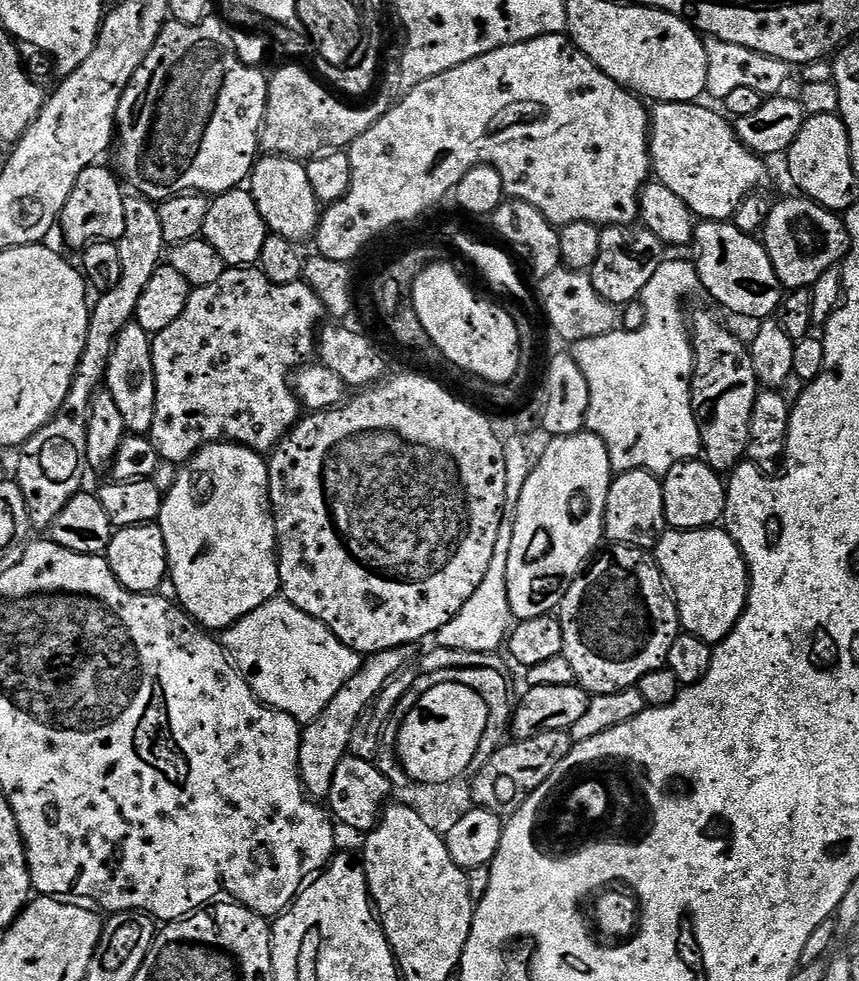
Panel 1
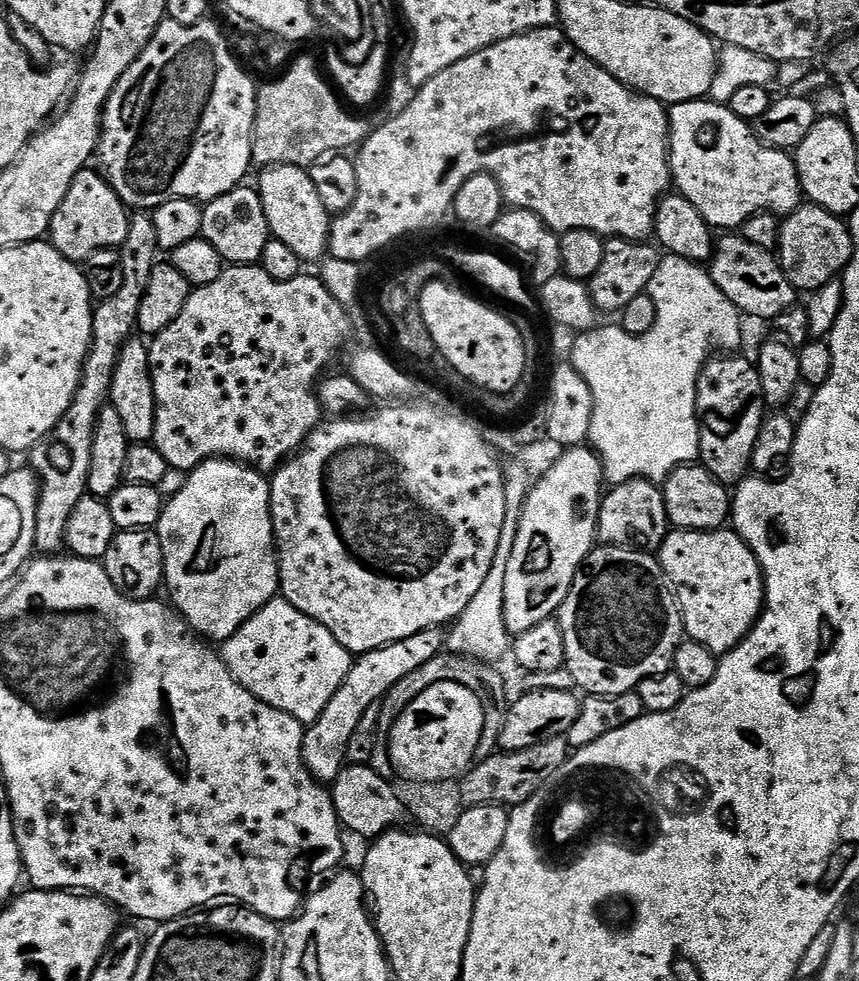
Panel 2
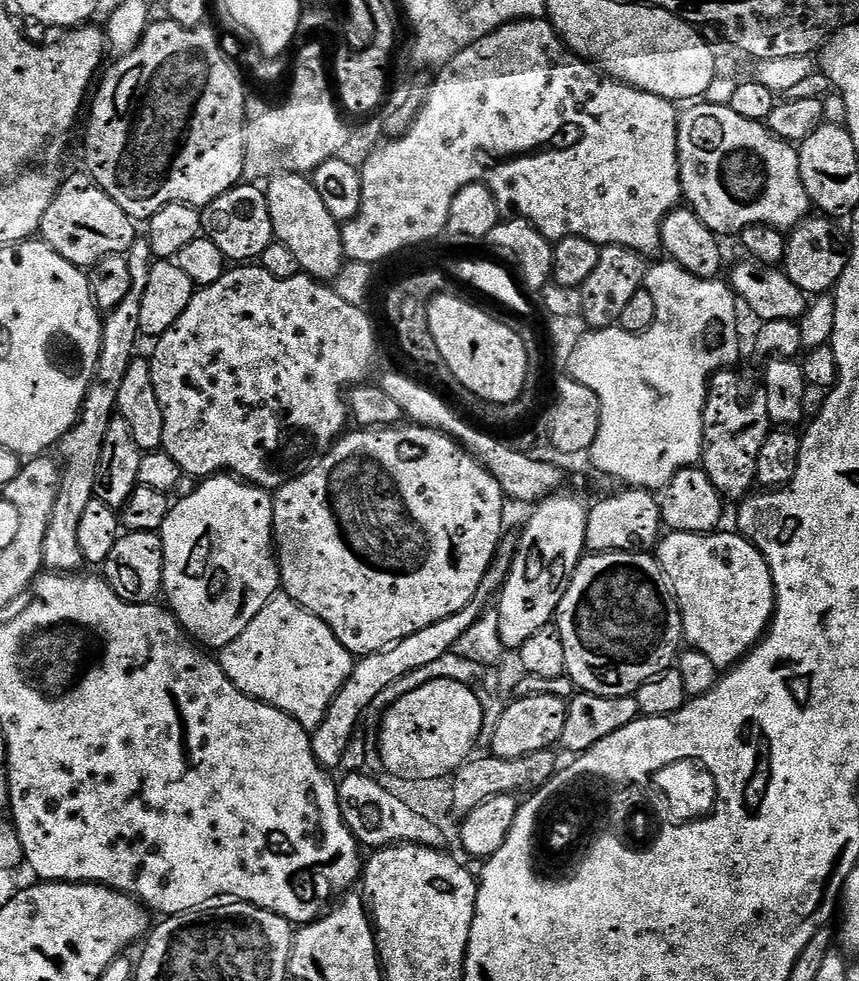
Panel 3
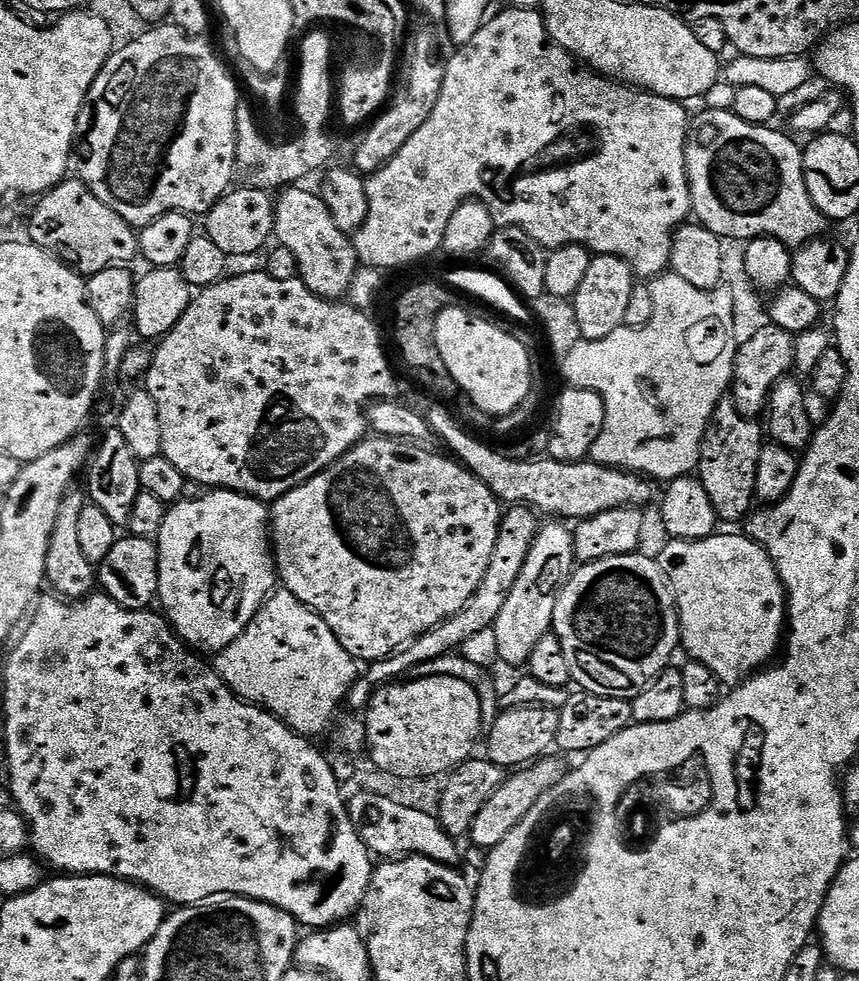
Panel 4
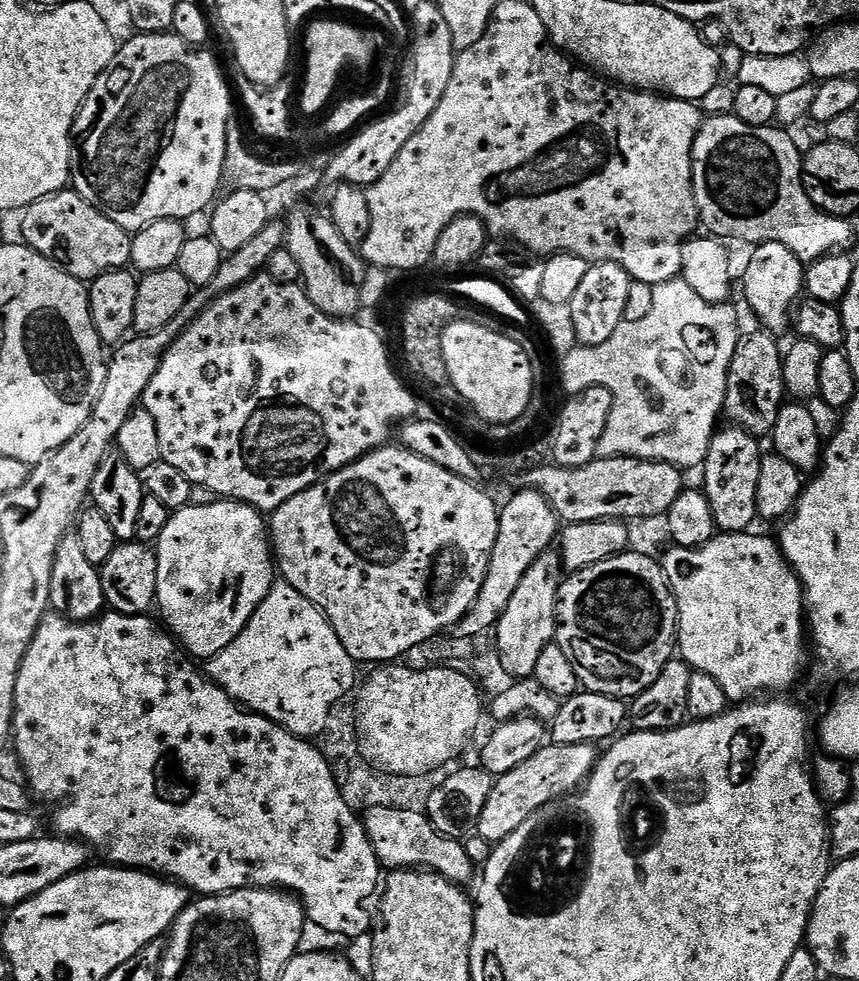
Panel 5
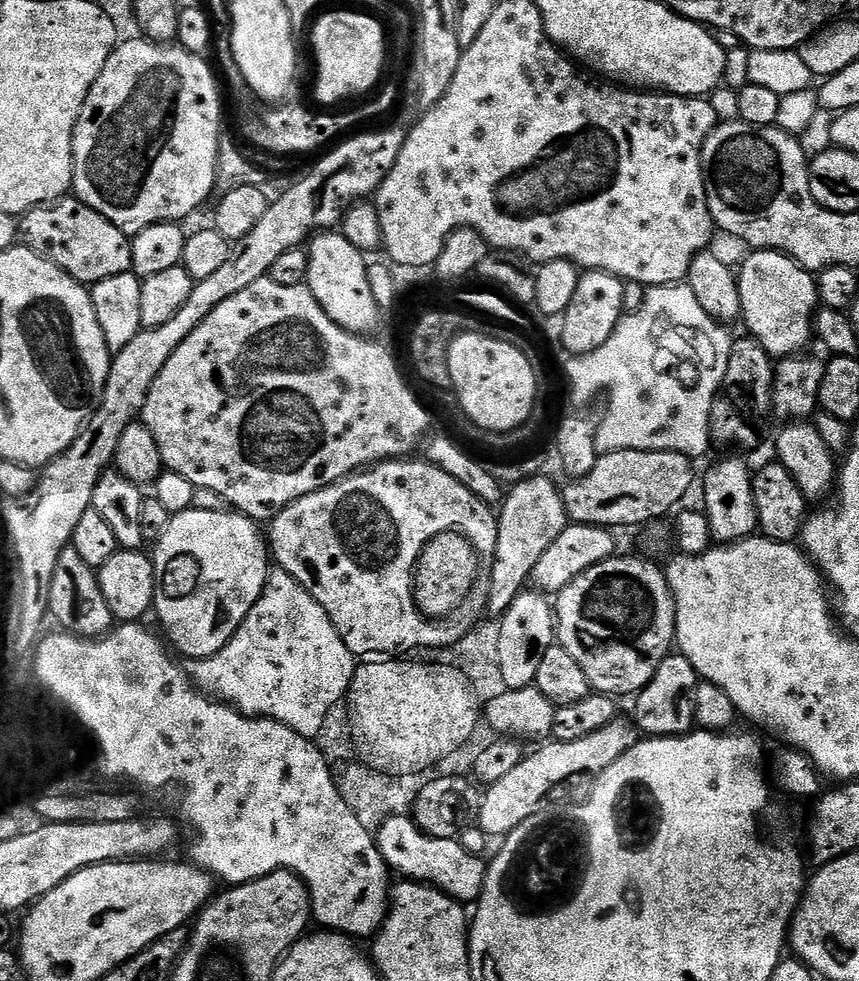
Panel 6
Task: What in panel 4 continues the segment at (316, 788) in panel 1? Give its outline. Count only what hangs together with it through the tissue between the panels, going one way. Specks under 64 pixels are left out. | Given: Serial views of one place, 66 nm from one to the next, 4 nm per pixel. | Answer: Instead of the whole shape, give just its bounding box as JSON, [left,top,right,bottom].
[346,506,542,710]

